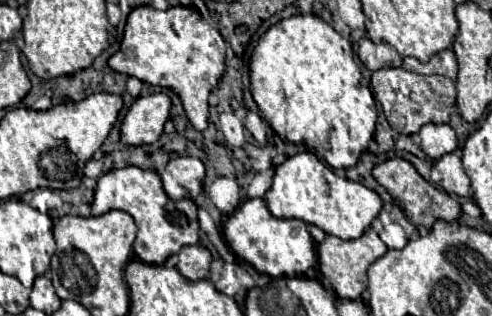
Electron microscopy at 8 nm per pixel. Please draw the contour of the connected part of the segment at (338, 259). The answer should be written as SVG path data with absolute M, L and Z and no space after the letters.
M368 229L360 239L354 241L344 241L334 235L326 235L326 239L318 245L318 269L340 299L358 299L368 285L368 267L386 251L388 247L382 243L374 229Z

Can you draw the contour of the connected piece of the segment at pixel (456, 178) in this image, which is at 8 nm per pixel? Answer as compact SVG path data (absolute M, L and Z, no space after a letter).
M448 153L440 157L432 167L432 181L440 185L450 195L468 197L470 195L470 179L462 167L462 161L456 153Z

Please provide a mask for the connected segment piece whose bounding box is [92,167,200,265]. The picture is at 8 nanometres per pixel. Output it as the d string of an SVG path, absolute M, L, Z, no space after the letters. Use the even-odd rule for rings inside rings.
M124 167L104 173L98 179L98 187L94 191L92 215L102 215L109 210L120 210L130 213L138 225L138 233L134 239L134 255L144 263L162 265L170 255L178 253L186 245L198 243L198 207L194 201L172 201L160 183L158 173L140 169L140 167ZM122 195L122 197L116 197Z

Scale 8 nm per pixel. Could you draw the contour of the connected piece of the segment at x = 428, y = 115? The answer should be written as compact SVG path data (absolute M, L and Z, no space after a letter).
M402 67L374 71L372 93L374 93L374 99L380 103L390 127L404 135L418 133L420 127L426 123L448 123L450 111L456 103L456 85L452 79L446 79L446 93L444 93L442 75L418 75Z

